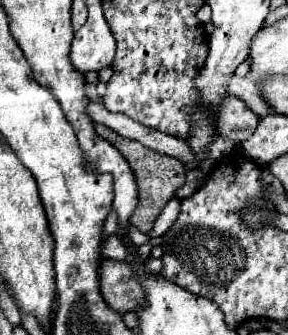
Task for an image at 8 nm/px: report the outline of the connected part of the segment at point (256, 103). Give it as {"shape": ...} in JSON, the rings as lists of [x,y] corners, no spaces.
{"shape":[[[229,73],[225,91],[227,95],[233,95],[245,101],[259,117],[265,117],[269,113],[269,107],[263,103],[263,97],[261,97],[259,87],[255,85],[255,79],[241,79],[237,77],[237,73]]]}

